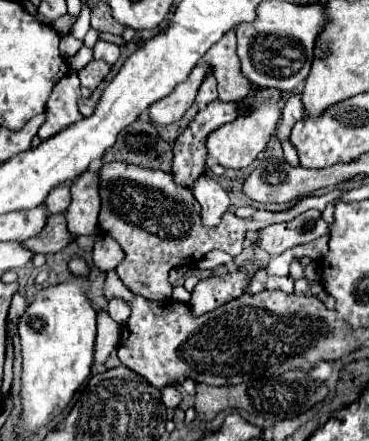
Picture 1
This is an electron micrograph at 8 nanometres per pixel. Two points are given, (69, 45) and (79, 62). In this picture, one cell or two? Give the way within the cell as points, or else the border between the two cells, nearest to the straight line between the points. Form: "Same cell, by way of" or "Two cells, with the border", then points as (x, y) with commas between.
Two cells, with the border (68, 59), (73, 58), (73, 56), (75, 56), (75, 54), (77, 54), (77, 52), (79, 52), (79, 50), (81, 50), (81, 48), (84, 46)

